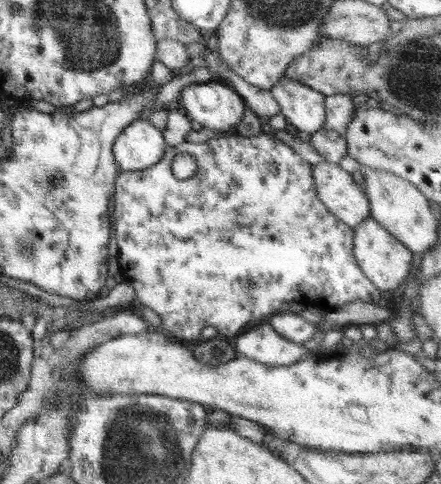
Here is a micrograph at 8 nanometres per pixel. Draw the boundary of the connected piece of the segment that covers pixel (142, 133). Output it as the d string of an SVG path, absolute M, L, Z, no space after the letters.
M138 118L116 138L113 154L120 171L145 170L161 162L166 149L163 131Z

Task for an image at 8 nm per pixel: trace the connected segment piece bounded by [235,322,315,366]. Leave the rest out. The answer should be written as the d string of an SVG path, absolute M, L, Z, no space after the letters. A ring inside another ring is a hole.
M268 322L252 325L248 332L238 335L235 349L240 357L270 366L288 366L315 354L278 334Z

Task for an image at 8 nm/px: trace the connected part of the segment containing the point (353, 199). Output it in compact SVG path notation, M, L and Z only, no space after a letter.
M324 162L313 166L313 178L316 193L327 210L349 228L358 227L371 218L370 202L363 188L357 186L350 173L343 170L339 164Z

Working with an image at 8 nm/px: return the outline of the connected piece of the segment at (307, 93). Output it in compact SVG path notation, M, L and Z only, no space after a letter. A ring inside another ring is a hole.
M286 76L278 78L278 82L270 88L272 97L280 104L280 113L282 113L289 122L289 128L301 136L314 134L318 130L322 130L324 122L326 122L326 105L325 95L318 90L304 86L300 82L294 82Z

